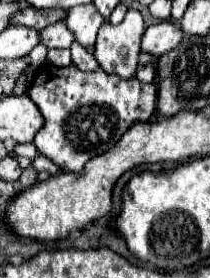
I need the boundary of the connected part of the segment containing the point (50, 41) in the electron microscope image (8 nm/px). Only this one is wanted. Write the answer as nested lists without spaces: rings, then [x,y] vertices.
[[[55,23],[49,25],[41,31],[41,43],[47,45],[47,49],[61,49],[61,47],[71,47],[71,43],[75,41],[73,33],[69,33],[69,29],[65,29],[65,23]]]

